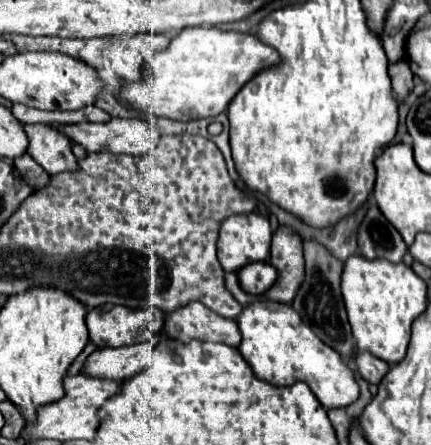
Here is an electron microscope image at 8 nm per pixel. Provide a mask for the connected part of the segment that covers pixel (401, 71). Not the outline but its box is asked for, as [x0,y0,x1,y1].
[388,58,412,102]

